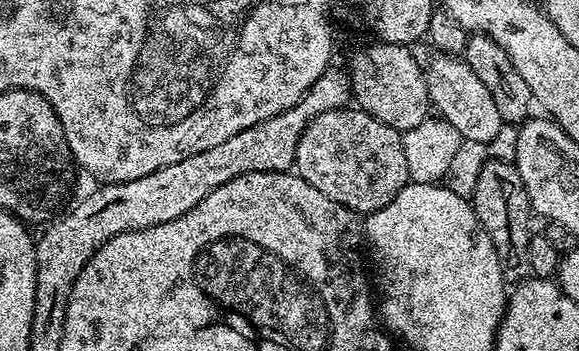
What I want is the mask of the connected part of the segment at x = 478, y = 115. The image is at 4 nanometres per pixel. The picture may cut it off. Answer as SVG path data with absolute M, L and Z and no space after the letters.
M438 55L434 58L426 69L426 87L433 108L438 109L437 114L455 126L462 139L491 143L504 124L488 87L463 58L454 55Z

